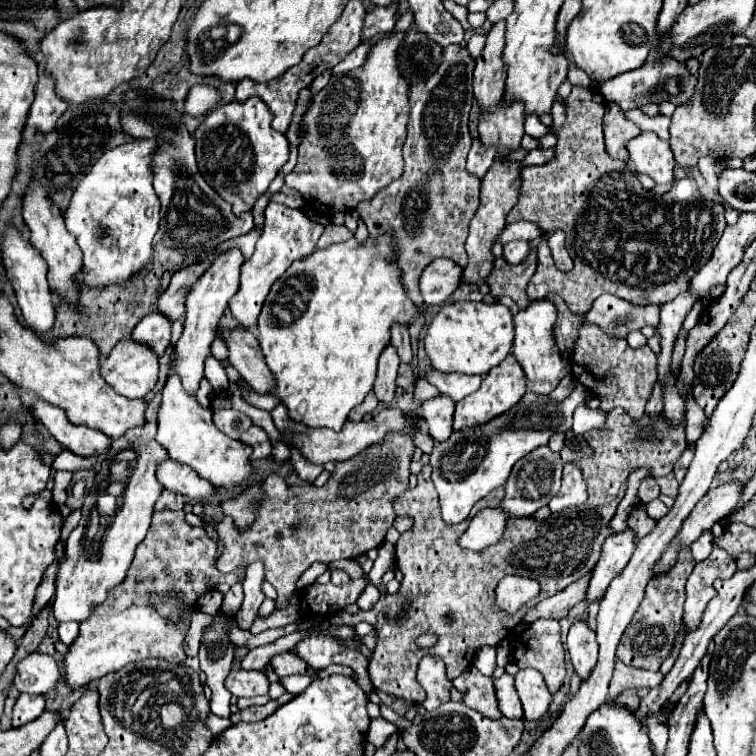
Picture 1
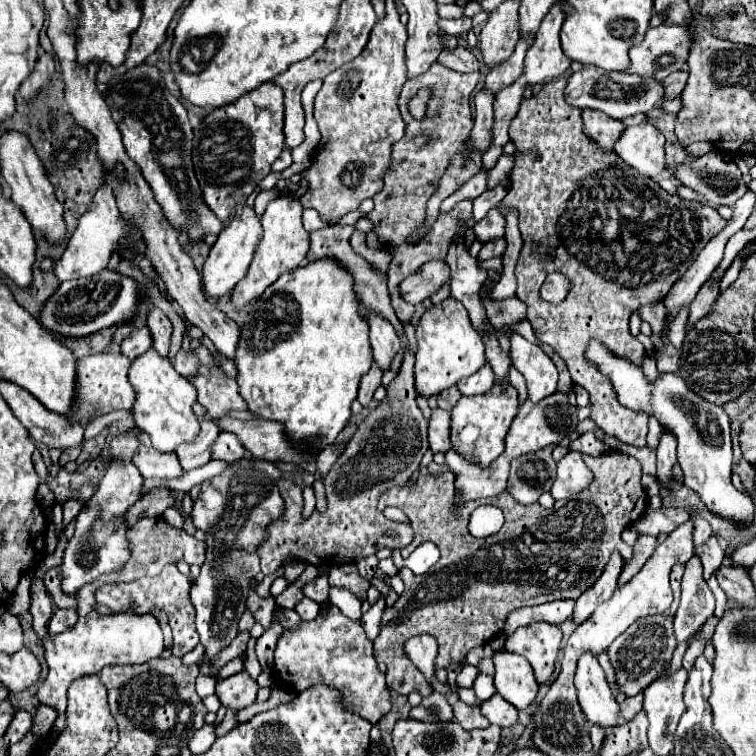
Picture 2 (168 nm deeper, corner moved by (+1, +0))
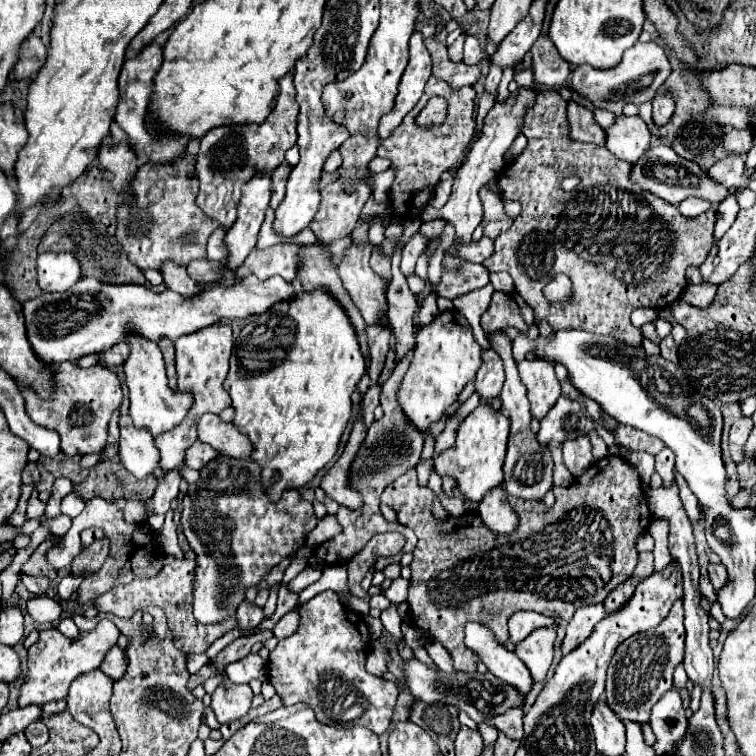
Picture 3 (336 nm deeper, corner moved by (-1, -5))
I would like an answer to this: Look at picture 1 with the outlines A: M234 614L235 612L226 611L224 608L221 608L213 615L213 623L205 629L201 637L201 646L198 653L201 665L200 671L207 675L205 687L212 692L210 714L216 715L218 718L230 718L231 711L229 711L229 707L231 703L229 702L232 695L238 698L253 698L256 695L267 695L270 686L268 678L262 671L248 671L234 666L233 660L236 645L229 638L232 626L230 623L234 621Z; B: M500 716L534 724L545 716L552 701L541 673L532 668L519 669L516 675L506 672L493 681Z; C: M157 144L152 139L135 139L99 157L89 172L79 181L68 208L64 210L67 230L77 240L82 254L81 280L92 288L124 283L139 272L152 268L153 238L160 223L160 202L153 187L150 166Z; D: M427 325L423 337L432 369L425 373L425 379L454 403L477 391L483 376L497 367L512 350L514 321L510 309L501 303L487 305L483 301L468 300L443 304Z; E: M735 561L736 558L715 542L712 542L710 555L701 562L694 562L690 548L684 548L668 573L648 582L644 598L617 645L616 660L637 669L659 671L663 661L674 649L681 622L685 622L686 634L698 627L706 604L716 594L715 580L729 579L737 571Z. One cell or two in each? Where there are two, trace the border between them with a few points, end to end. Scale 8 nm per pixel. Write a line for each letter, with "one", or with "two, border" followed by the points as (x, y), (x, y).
A: two, border (234, 666), (228, 672), (223, 682), (224, 686), (232, 694)
B: two, border (514, 676), (513, 688), (520, 701), (524, 719)
C: one
D: two, border (431, 369), (441, 373), (475, 373), (482, 376)
E: two, border (694, 562), (684, 585), (683, 621)

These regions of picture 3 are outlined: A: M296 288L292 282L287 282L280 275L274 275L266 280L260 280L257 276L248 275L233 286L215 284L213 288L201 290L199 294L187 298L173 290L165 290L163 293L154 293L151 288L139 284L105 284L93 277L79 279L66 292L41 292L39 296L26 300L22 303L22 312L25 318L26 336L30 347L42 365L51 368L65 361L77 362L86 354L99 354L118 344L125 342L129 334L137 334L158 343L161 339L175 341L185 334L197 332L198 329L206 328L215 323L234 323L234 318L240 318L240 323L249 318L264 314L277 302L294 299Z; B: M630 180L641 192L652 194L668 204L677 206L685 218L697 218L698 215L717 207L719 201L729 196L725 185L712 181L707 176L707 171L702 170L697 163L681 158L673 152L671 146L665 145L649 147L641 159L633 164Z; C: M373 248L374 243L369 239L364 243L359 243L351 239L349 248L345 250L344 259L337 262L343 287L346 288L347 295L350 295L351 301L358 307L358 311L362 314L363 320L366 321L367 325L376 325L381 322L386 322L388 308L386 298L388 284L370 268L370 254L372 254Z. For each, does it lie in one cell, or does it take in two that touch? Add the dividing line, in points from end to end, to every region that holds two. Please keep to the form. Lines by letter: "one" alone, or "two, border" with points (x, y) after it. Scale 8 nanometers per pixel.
A: one
B: two, border (677, 206), (686, 197), (697, 196), (707, 199), (714, 207)
C: one

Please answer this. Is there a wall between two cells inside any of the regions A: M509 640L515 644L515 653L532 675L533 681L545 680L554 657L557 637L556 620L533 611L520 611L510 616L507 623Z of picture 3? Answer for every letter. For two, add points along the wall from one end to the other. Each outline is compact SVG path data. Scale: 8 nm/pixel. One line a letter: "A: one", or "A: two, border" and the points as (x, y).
A: two, border (556, 627), (553, 625), (538, 627), (515, 645)

